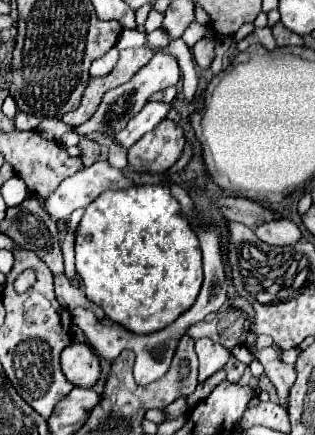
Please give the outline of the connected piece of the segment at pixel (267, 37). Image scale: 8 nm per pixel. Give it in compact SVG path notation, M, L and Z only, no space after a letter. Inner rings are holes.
M264 26L264 28L256 28L256 30L254 30L252 34L248 34L244 40L240 40L236 48L238 48L240 52L244 52L250 44L262 44L262 46L266 46L268 50L274 50L274 48L276 48L272 30L270 30L268 26Z

